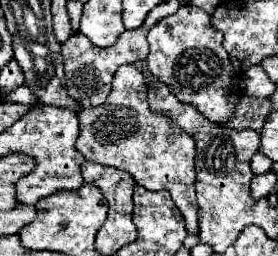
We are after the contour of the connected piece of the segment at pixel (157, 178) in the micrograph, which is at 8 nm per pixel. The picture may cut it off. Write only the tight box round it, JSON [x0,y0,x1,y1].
[76,66,199,234]

